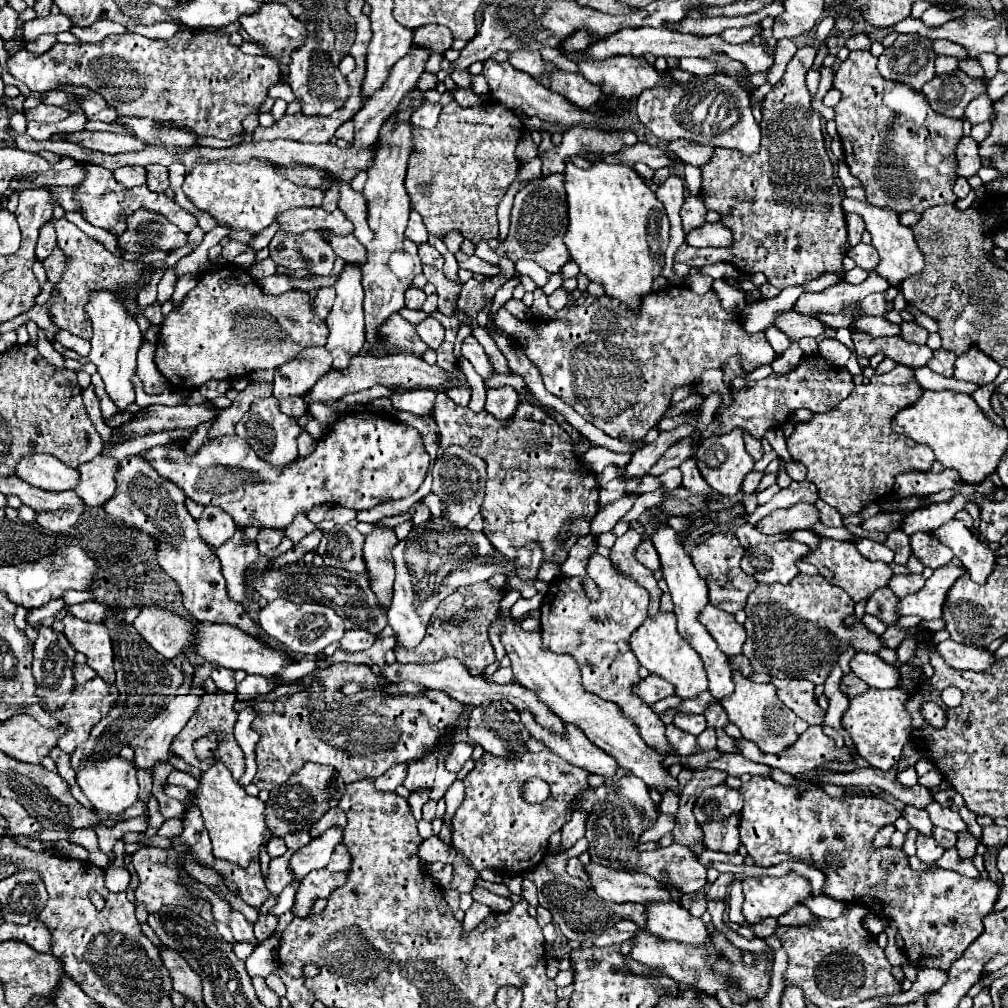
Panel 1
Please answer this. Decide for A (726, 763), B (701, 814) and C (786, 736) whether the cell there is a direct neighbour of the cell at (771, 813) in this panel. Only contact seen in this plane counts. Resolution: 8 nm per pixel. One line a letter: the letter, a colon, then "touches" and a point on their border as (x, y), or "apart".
A: touches (761, 776)
B: touches (742, 799)
C: apart

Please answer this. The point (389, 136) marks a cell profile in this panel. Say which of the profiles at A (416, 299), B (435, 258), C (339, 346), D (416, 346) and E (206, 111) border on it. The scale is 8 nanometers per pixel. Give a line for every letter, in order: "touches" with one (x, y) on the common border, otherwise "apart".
A: touches (403, 295)
B: touches (418, 255)
C: touches (362, 305)
D: touches (382, 322)
E: apart

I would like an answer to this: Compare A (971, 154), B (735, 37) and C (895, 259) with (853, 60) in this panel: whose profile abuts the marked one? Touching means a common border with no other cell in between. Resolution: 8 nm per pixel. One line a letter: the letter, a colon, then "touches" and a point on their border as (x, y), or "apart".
A: touches (956, 156)
B: apart
C: touches (883, 207)

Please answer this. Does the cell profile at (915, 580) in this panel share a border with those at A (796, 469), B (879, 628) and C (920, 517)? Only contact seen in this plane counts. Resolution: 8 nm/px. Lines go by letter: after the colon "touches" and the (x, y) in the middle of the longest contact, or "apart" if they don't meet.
A: apart
B: apart
C: apart

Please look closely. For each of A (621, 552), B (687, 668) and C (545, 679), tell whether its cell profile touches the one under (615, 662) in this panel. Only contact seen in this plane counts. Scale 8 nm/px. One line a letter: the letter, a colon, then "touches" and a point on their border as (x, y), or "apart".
A: touches (634, 581)
B: touches (629, 641)
C: touches (599, 695)

